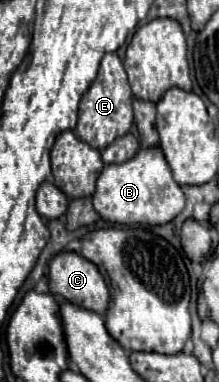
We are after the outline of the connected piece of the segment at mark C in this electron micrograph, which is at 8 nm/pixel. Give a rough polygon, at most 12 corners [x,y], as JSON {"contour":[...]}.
{"contour":[[75,252],[49,260],[49,292],[101,316],[109,290]]}

